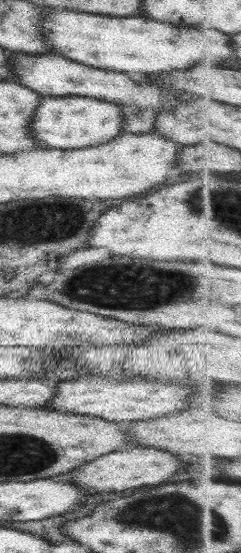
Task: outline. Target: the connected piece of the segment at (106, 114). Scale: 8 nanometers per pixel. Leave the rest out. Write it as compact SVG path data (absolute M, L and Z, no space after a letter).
M43 96L32 119L32 138L46 148L71 150L96 147L122 134L124 116L120 105L88 96Z

